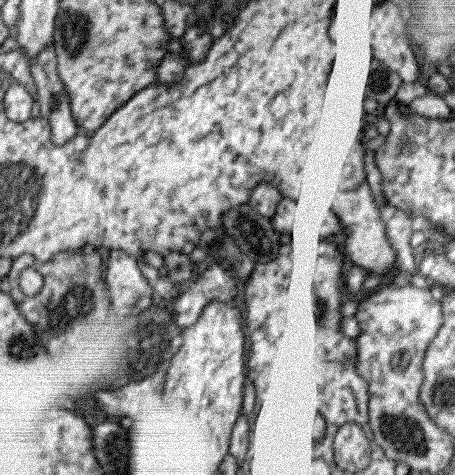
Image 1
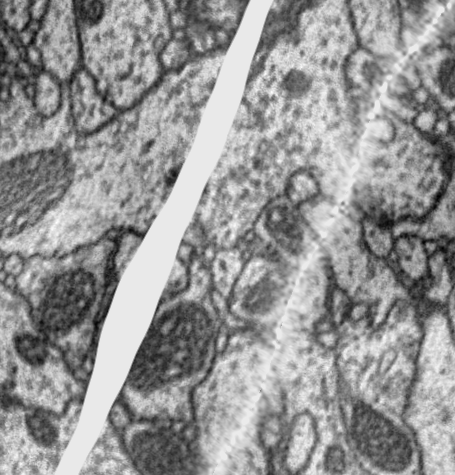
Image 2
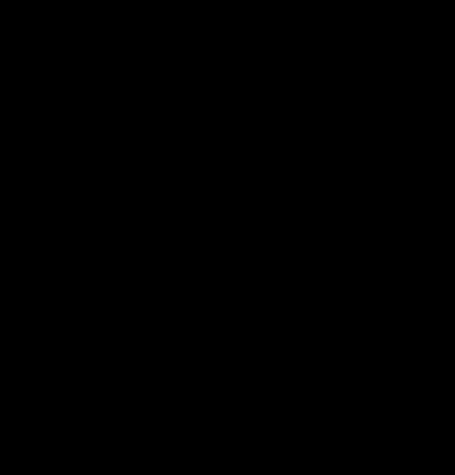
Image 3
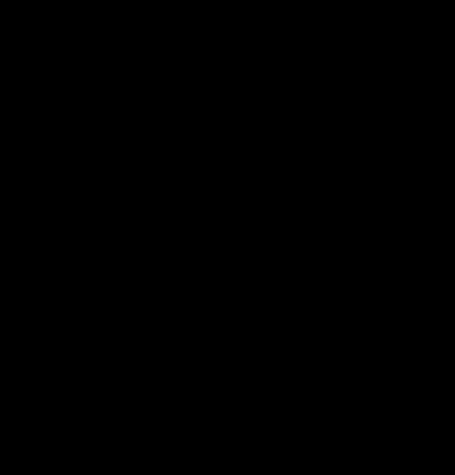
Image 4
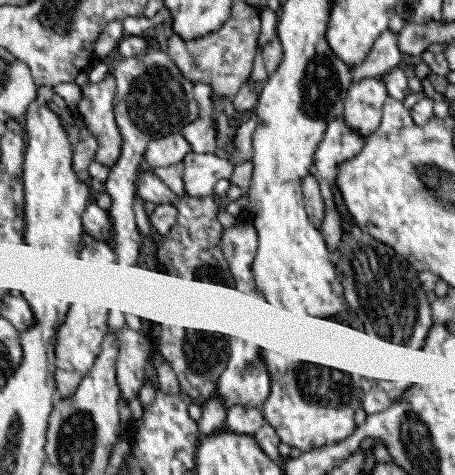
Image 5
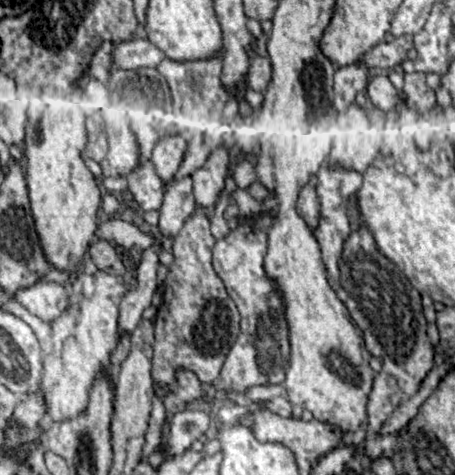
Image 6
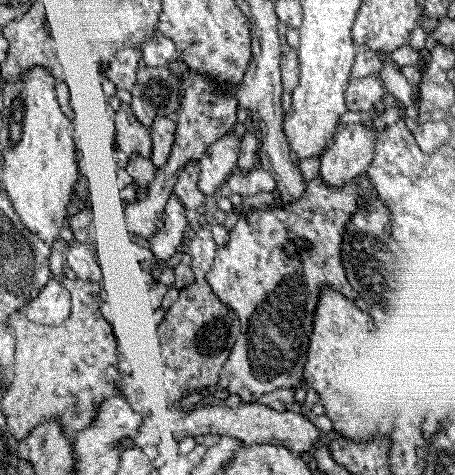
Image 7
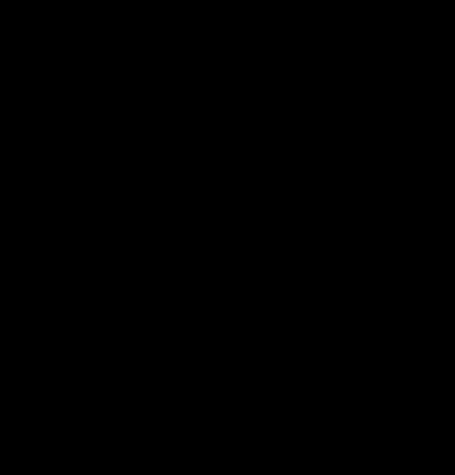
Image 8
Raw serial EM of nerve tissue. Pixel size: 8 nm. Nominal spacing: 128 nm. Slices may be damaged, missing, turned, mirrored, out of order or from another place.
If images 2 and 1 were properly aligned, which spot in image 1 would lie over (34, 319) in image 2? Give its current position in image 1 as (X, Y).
(27, 334)

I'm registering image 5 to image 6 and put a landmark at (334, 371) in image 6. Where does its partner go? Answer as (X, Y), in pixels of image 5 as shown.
(322, 393)

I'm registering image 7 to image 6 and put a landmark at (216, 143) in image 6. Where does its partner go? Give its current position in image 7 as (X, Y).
(215, 144)

